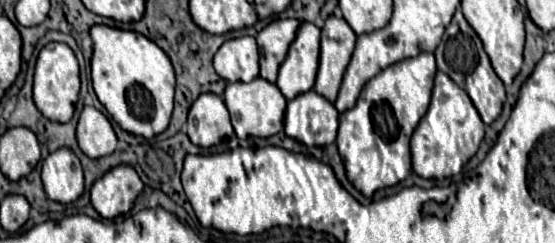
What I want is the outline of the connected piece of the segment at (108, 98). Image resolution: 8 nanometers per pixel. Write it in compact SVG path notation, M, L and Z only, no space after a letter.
M106 24L90 28L92 38L92 86L108 114L126 132L152 138L166 130L174 106L174 70L166 52L144 34Z

